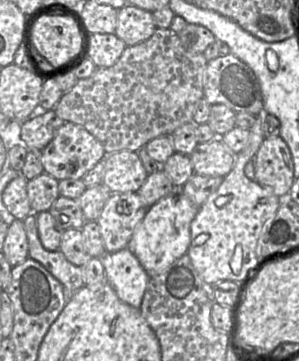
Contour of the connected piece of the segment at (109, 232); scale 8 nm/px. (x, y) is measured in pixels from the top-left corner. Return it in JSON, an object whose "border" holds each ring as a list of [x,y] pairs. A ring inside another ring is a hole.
{"border":[[[135,192],[111,193],[96,220],[107,253],[128,246],[148,208]]]}

